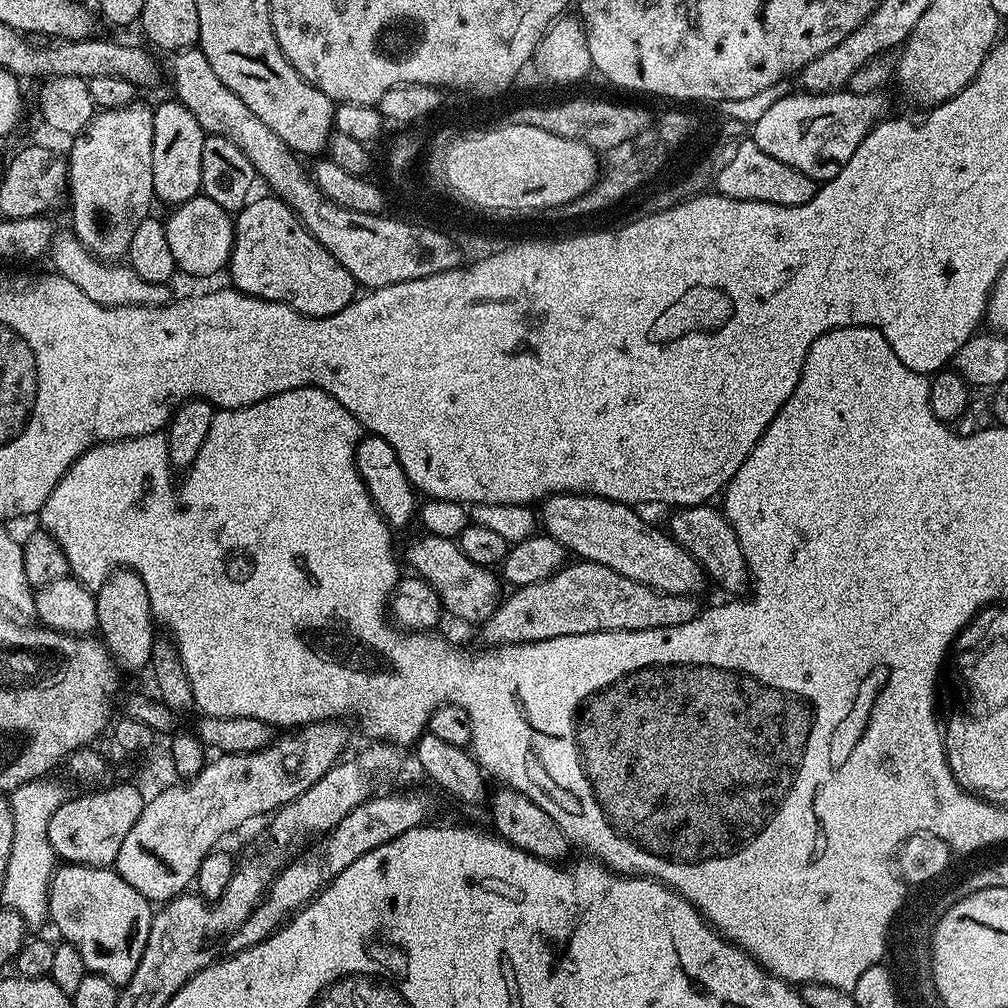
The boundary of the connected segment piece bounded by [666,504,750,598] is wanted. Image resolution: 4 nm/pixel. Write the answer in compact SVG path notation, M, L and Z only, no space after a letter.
M696 504L692 508L681 508L673 511L673 516L666 523L666 531L672 539L678 542L678 546L686 549L691 556L697 560L704 568L705 577L709 581L712 580L724 592L729 592L727 595L732 598L740 598L749 591L750 588L750 573L748 563L746 562L746 554L742 554L742 546L738 542L738 534L734 534L734 530L730 526L730 522L723 514L719 507L712 508L708 504Z

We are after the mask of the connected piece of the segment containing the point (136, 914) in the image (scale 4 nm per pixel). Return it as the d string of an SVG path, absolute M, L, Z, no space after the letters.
M65 863L57 867L48 892L48 920L60 931L59 939L74 945L82 954L85 969L117 986L130 982L138 962L142 962L146 938L150 938L154 908L149 900L112 868L91 868L85 864Z

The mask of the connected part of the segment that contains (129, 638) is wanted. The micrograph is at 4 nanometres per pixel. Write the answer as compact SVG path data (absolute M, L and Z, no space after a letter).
M117 568L109 572L106 582L101 588L95 589L94 595L96 597L96 627L104 645L112 653L112 659L124 670L129 668L130 671L136 672L139 668L147 669L152 659L154 617L150 606L150 594L146 590L146 582L142 582L139 574L131 568Z

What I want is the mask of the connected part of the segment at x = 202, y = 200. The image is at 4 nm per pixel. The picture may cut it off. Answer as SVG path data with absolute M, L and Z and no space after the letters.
M203 194L196 196L193 200L188 200L185 204L175 205L172 212L164 220L166 238L170 238L170 250L174 253L174 262L181 273L188 276L216 276L220 271L229 267L232 258L232 243L234 242L233 217L222 206L218 206L209 196Z

